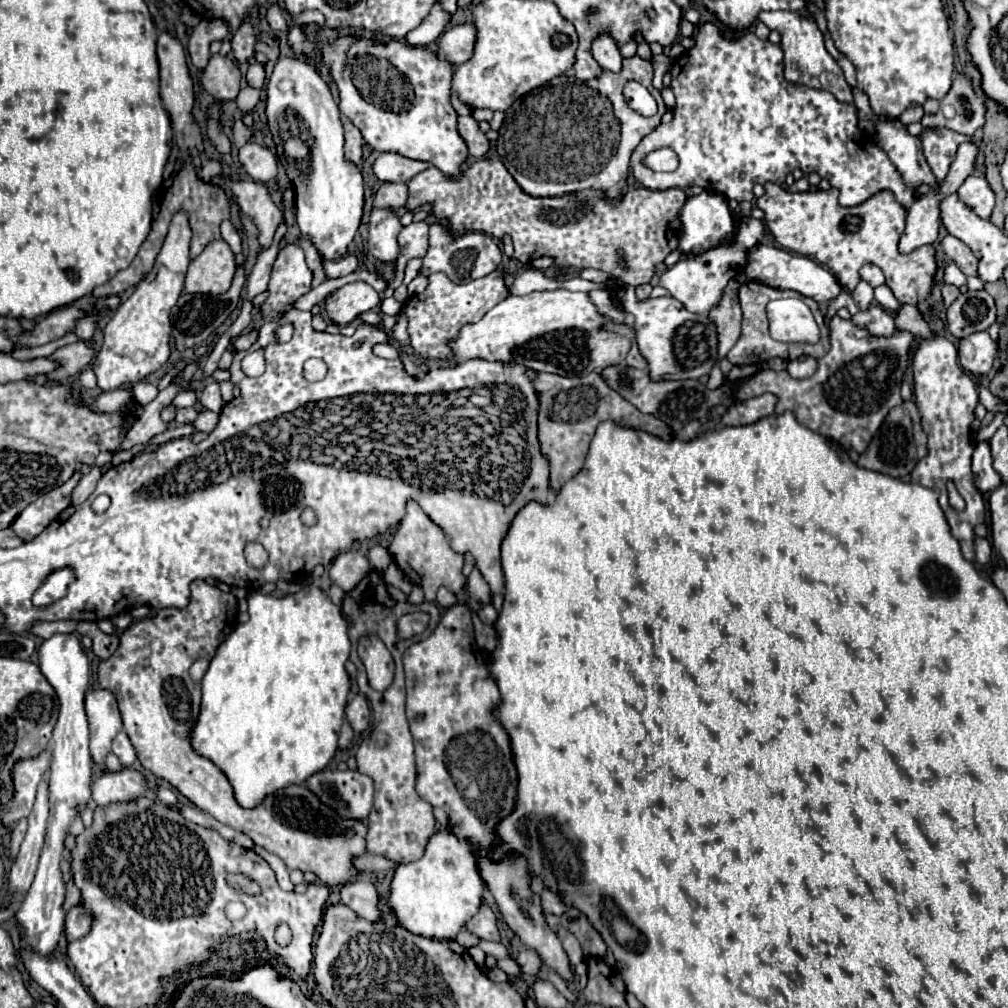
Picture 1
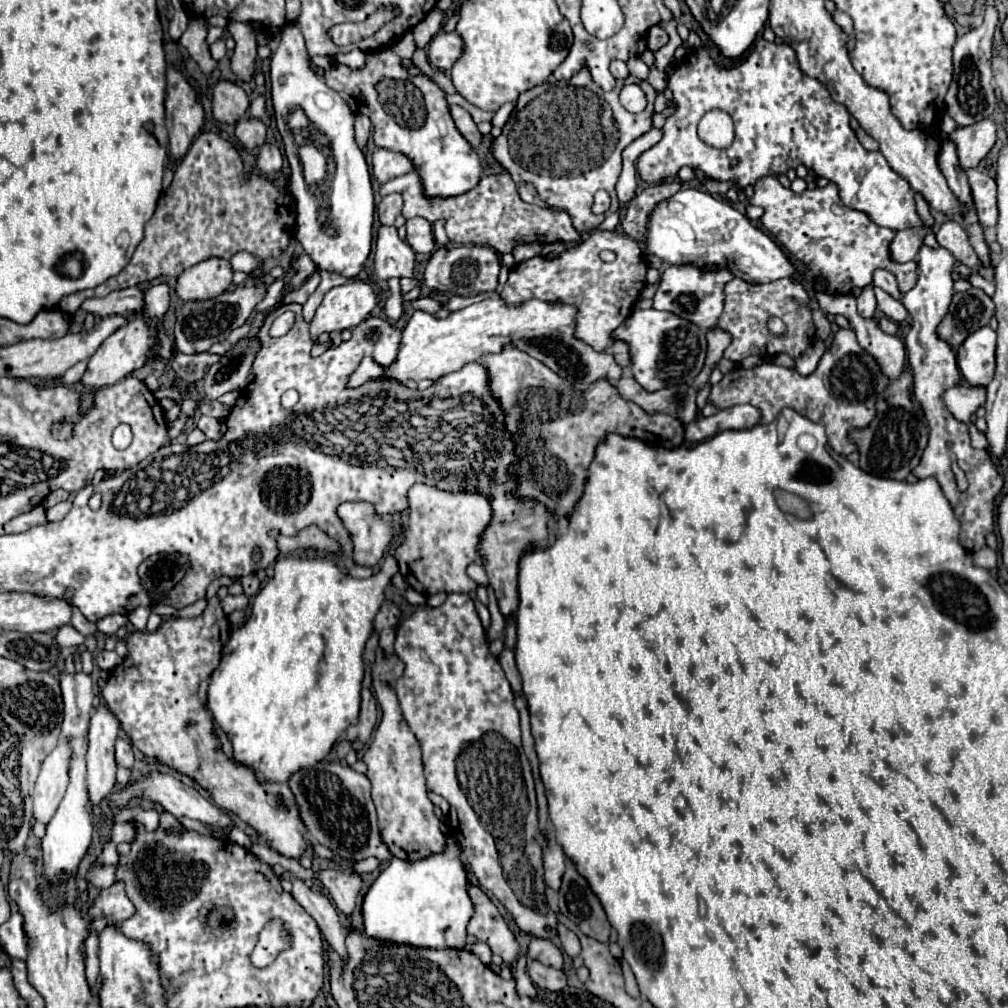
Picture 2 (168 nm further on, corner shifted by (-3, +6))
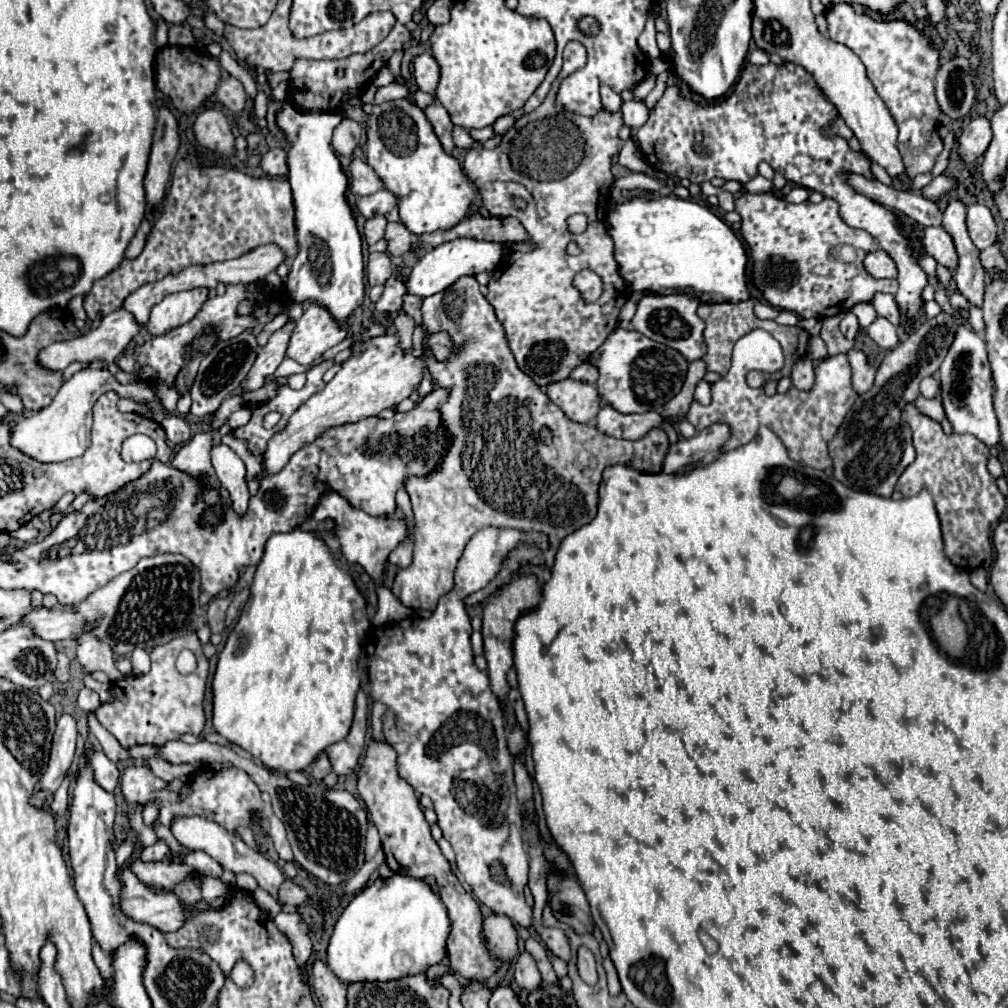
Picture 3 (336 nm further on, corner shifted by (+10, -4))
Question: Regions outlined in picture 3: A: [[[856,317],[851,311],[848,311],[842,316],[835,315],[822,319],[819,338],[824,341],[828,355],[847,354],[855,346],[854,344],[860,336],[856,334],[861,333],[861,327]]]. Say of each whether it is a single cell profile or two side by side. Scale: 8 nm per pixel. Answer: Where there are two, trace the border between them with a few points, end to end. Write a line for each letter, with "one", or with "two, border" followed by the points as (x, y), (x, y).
A: two, border (841, 316), (838, 325), (841, 332), (847, 338), (857, 338)

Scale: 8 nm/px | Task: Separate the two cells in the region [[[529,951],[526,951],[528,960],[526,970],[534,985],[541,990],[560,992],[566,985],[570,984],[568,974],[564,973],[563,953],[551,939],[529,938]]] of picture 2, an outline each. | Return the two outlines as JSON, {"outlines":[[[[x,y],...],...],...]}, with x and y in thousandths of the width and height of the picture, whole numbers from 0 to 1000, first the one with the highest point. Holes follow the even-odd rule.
{"outlines":[[[[527,930],[525,933],[527,937],[525,937],[525,943],[522,943],[522,946],[526,951],[535,952],[548,960],[558,961],[559,945],[547,932]]],[[[525,951],[522,962],[535,982],[540,981],[554,985],[565,976],[565,972],[563,972],[564,968],[560,965],[559,961],[548,960],[535,952]]]]}

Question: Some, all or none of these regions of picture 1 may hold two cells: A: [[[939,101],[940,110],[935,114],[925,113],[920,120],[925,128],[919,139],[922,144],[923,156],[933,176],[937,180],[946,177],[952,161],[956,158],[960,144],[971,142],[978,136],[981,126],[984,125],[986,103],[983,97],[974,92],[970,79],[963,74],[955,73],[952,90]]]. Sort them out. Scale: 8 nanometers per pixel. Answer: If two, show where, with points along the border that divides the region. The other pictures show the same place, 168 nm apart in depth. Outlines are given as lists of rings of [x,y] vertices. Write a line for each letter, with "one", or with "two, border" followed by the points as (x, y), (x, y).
A: two, border (925, 129), (947, 127), (973, 137)

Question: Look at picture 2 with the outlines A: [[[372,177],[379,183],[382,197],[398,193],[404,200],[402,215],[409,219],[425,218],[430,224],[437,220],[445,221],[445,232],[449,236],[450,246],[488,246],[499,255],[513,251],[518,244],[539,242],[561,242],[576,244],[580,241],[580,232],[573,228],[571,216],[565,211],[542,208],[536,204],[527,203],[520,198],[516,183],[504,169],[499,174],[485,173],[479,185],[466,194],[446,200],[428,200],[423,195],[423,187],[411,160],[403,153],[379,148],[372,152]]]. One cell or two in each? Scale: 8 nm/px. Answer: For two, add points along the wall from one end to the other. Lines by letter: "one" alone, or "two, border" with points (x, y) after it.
A: two, border (413, 171), (411, 170), (392, 177), (380, 185)

